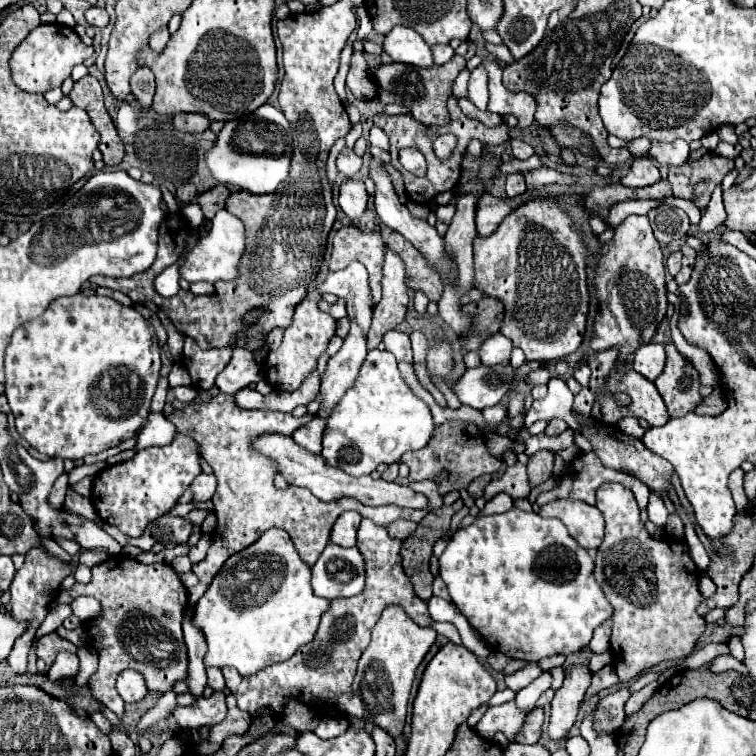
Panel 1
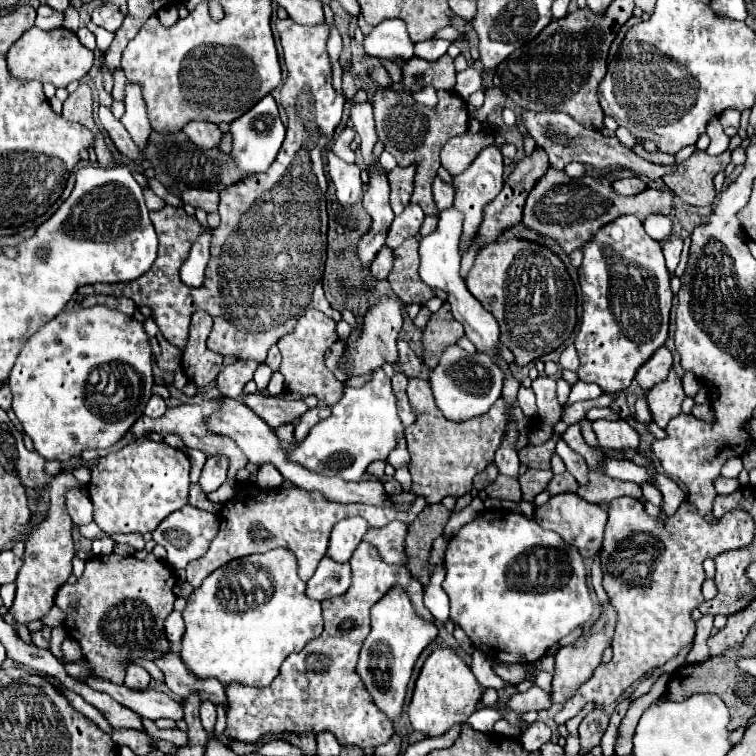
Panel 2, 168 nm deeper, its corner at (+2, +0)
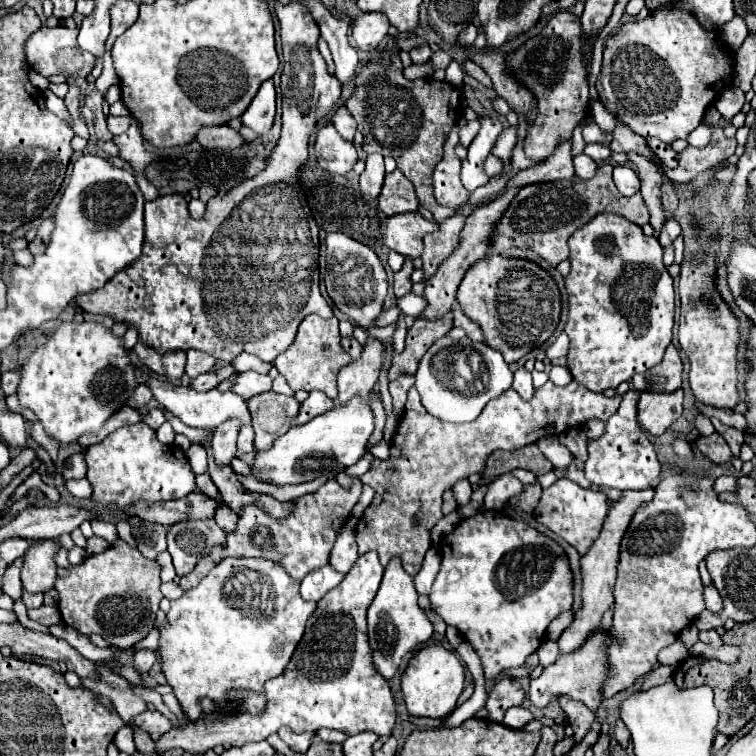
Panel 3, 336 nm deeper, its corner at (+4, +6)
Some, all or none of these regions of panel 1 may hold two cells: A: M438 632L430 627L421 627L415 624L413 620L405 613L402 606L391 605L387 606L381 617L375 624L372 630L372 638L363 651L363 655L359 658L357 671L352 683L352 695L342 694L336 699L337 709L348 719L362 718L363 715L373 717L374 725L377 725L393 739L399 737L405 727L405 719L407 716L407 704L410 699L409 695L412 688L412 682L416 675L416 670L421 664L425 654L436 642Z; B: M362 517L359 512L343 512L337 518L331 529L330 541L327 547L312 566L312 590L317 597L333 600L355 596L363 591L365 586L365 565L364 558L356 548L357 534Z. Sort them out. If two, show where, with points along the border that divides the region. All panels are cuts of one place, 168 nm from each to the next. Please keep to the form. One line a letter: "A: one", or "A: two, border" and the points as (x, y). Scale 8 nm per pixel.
A: one
B: two, border (330, 541), (343, 547), (355, 546)

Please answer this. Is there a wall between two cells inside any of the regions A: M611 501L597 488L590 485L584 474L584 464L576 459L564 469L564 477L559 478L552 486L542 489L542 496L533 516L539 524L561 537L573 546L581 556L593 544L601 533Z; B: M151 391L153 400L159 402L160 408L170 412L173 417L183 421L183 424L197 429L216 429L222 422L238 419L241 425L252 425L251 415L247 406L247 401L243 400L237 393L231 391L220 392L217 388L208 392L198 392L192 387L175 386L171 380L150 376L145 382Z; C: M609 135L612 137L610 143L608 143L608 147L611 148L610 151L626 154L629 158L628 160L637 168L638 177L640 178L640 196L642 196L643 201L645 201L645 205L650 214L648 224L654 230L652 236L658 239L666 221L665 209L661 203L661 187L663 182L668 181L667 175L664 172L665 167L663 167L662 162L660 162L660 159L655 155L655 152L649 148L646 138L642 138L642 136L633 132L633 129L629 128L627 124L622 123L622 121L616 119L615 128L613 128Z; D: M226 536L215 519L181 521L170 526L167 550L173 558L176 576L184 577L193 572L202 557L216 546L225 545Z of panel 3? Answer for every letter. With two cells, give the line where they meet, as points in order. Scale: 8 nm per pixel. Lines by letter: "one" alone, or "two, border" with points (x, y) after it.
A: two, border (564, 477), (571, 479), (582, 487), (590, 487)
B: one
C: two, border (626, 154), (628, 152), (636, 152), (650, 159), (659, 169), (661, 178), (664, 181)
D: one

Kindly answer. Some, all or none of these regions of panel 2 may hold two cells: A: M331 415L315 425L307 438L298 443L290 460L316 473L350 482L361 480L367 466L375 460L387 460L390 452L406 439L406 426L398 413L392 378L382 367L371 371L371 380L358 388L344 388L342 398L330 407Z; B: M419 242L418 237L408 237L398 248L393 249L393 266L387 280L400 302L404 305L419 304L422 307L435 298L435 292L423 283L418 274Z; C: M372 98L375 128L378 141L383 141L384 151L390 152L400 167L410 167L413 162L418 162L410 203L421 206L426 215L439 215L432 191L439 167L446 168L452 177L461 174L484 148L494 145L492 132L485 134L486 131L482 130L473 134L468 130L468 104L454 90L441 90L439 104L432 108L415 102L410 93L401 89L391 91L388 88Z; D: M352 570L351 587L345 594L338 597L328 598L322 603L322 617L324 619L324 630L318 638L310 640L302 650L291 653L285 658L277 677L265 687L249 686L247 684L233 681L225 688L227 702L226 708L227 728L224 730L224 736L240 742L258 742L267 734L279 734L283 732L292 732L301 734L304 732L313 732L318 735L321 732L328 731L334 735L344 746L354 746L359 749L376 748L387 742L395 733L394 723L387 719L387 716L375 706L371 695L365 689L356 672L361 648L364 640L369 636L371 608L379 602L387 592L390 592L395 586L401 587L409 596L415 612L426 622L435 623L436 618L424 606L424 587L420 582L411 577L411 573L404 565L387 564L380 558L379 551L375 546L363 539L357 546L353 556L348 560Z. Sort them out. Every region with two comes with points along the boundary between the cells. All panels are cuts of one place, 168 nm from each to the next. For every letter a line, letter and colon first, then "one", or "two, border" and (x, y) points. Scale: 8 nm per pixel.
A: one
B: one
C: two, border (468, 131), (451, 137), (442, 146), (439, 153), (441, 166)
D: one

